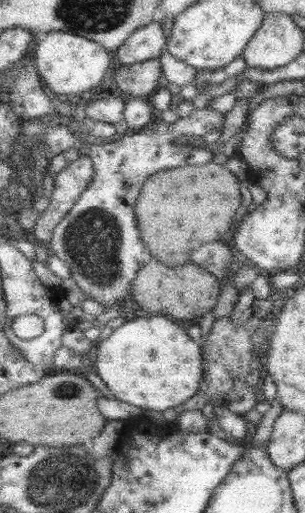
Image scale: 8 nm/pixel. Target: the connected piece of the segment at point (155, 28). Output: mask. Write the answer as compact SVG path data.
M157 19L147 26L138 28L127 42L116 50L116 57L123 64L135 64L149 59L159 59L168 48L167 36Z

